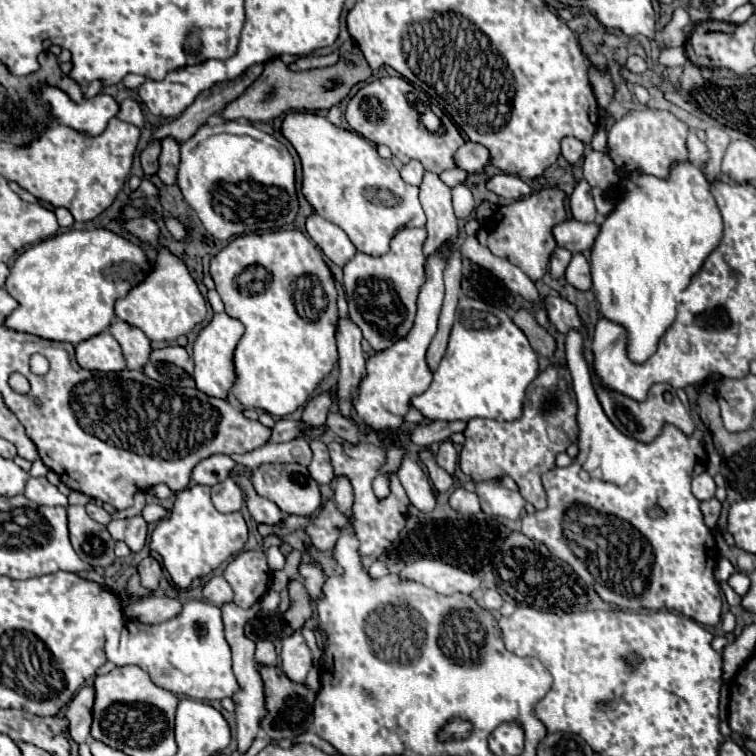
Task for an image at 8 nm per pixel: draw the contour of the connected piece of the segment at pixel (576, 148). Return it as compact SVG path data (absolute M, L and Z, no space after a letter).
M565 137L561 141L561 155L567 159L569 165L577 163L581 159L581 155L583 155L583 143L579 139L575 139L575 137Z

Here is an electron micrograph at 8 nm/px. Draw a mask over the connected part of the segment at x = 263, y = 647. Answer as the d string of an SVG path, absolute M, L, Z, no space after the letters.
M257 641L255 661L257 661L257 665L275 665L277 653L275 653L275 647L271 641Z

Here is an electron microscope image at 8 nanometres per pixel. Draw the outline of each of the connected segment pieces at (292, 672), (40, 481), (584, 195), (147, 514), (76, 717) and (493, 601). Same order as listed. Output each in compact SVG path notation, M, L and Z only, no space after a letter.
M301 631L293 633L291 637L283 639L283 651L281 651L281 667L285 675L293 683L303 683L311 665L311 651L301 635Z
M31 477L25 487L25 497L35 501L37 505L63 505L67 507L67 497L59 493L55 485L51 485L45 477Z
M581 179L573 193L569 195L569 205L571 205L571 213L577 221L583 221L583 223L591 223L597 219L597 211L595 211L595 203L593 203L593 197L591 197L591 187L585 179Z
M149 503L149 505L145 505L145 509L143 509L143 519L147 521L147 523L153 523L153 521L159 521L159 519L163 519L165 517L165 509L161 507L161 505L157 505L157 503Z
M85 685L75 693L75 697L65 709L67 719L71 721L69 735L75 743L85 743L89 739L91 719L93 719L93 701L95 701L95 689Z
M489 589L489 591L485 591L485 595L483 595L483 605L485 605L489 611L497 611L497 609L503 605L503 599L501 599L501 595L499 595L495 589Z

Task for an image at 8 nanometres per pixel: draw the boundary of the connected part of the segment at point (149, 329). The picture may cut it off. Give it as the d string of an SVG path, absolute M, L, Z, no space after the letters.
M167 249L157 253L155 269L147 275L147 281L131 289L125 299L115 303L115 317L133 327L139 327L151 341L175 341L199 325L205 315L207 307L203 295L197 289L197 283L191 279L185 263Z

